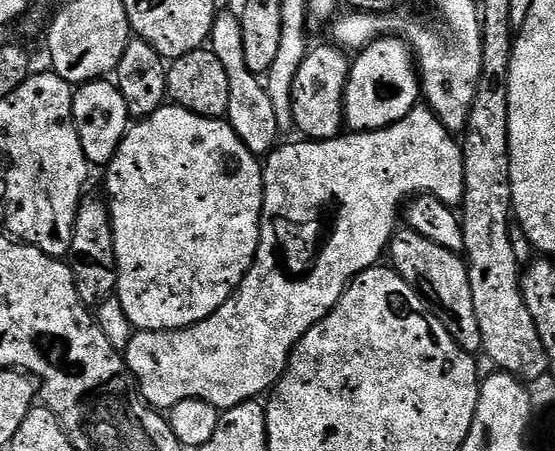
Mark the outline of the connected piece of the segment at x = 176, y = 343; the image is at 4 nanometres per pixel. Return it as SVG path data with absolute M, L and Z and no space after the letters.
M417 107L411 109L398 123L394 123L385 129L375 129L369 133L349 132L347 135L335 137L332 141L313 141L311 139L299 139L293 145L277 144L271 153L267 154L264 170L264 202L260 212L260 242L256 257L252 260L247 275L242 279L242 283L206 319L194 323L185 329L173 329L162 333L155 333L149 329L133 332L127 349L123 350L122 356L128 363L128 370L138 382L138 392L153 409L157 411L167 411L173 409L178 403L186 399L198 399L210 403L215 409L225 410L230 407L238 407L247 401L255 401L261 395L267 394L269 390L279 381L284 369L292 358L292 350L297 343L314 327L321 319L330 312L338 303L338 299L348 288L348 282L363 271L363 269L373 268L380 256L385 256L389 248L393 233L398 228L398 222L402 217L402 206L406 199L411 199L417 193L429 193L438 199L442 199L447 205L459 206L464 200L464 151L461 142L437 119L431 109L427 107Z

